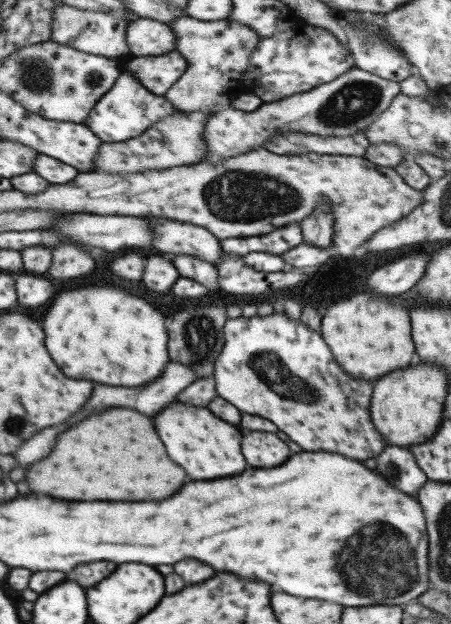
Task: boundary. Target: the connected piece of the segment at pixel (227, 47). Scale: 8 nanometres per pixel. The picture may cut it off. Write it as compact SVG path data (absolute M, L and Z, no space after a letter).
M178 16L176 19L169 21L168 26L173 31L175 37L175 51L186 61L187 66L183 75L163 95L175 110L178 111L180 109L182 112L190 112L213 111L217 107L220 107L220 109L228 108L235 97L246 93L253 93L242 77L244 77L245 69L248 66L250 54L252 54L254 46L256 46L260 39L255 31L237 21L230 21L229 19L205 22L190 16Z

